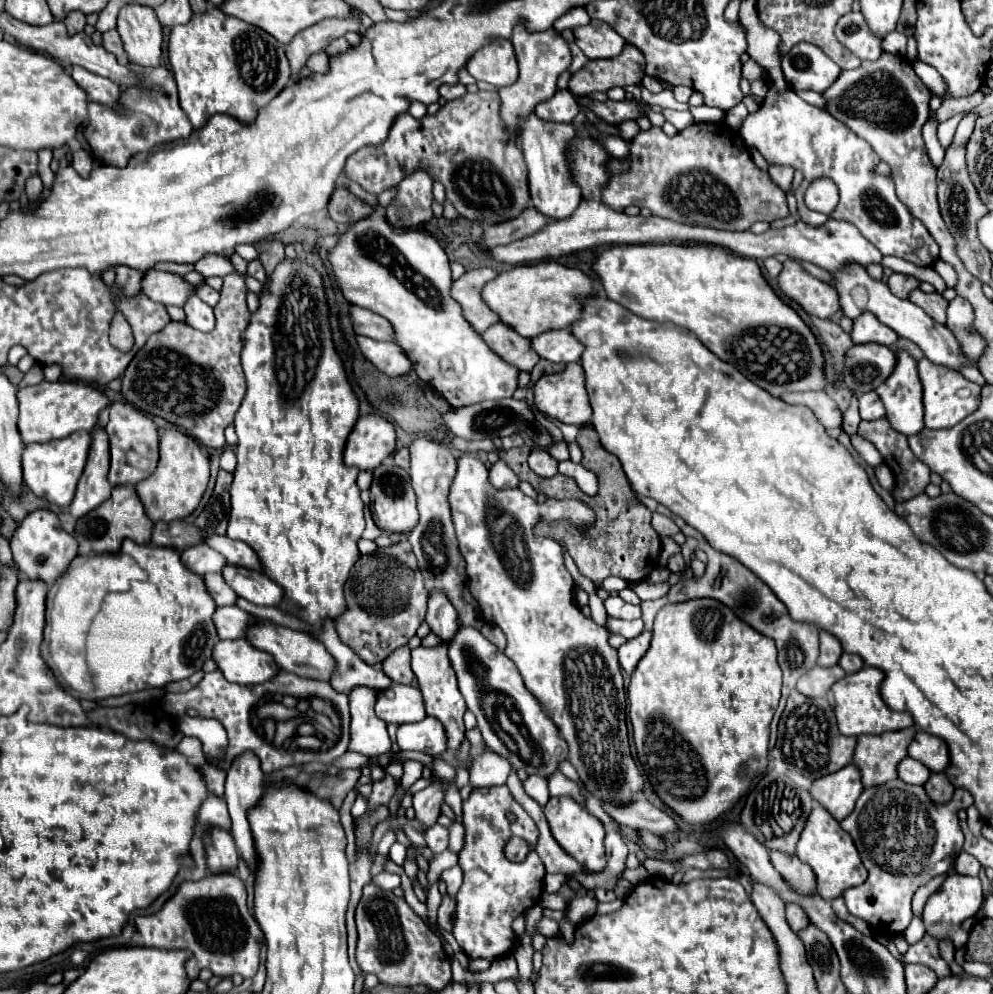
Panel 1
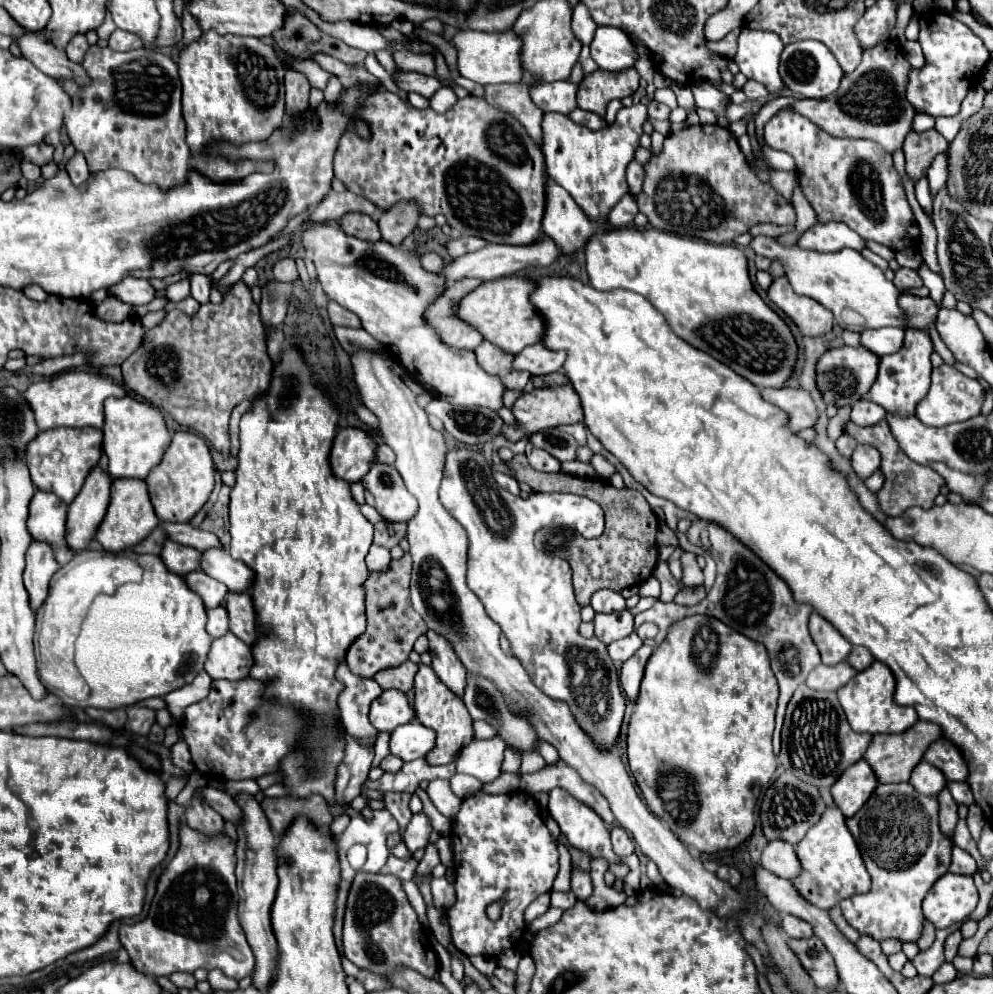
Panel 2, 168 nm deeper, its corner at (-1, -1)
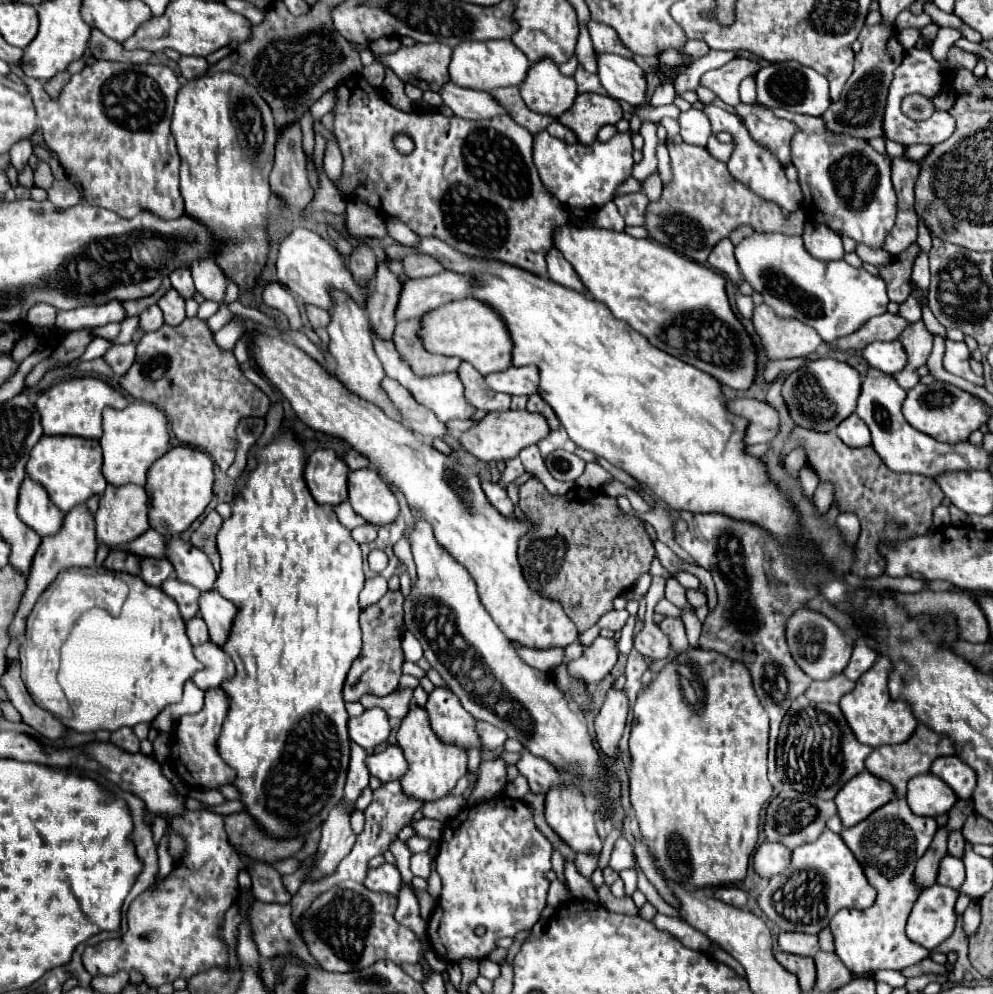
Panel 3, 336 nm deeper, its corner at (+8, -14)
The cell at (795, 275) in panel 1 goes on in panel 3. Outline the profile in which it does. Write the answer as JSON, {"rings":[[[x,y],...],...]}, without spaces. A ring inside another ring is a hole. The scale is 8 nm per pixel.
{"rings":[[[765,303],[753,311],[751,321],[761,339],[761,349],[771,361],[807,357],[823,343],[813,327],[793,319],[779,319]]]}

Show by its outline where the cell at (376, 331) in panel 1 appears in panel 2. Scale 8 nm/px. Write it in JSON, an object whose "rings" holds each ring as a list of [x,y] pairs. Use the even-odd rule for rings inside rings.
{"rings":[[[328,302],[328,314],[330,314],[330,320],[332,320],[332,324],[336,324],[336,326],[348,326],[348,328],[362,328],[362,322],[360,322],[360,318],[354,314],[354,312],[350,312],[350,310],[346,310],[346,308],[342,308],[338,302]]]}

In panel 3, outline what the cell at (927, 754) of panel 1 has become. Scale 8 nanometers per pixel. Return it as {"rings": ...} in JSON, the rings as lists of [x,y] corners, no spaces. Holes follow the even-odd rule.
{"rings":[[[957,755],[937,759],[931,765],[931,773],[941,777],[957,793],[959,799],[971,799],[971,793],[973,793],[973,789],[977,785],[977,775]]]}

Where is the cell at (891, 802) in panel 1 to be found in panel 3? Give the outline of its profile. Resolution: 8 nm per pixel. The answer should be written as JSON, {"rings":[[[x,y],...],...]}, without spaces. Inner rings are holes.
{"rings":[[[893,799],[893,803],[883,805],[869,819],[841,831],[845,845],[853,851],[869,883],[877,889],[877,899],[869,909],[841,909],[829,925],[835,939],[835,953],[853,975],[879,969],[901,971],[929,957],[925,947],[907,939],[905,923],[919,897],[919,889],[913,885],[913,869],[931,845],[935,831],[935,819],[915,815],[905,799]]]}

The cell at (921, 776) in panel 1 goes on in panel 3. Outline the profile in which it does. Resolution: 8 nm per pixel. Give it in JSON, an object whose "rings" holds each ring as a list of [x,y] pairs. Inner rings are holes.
{"rings":[[[933,773],[917,775],[909,781],[907,803],[915,815],[937,817],[937,815],[949,813],[955,801],[957,801],[957,795],[953,793],[953,789],[949,789],[947,783],[935,777]]]}

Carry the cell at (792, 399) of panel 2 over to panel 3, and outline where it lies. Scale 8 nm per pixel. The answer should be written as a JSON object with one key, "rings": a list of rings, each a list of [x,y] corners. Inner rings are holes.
{"rings":[[[747,397],[735,399],[727,403],[727,409],[747,421],[747,431],[743,439],[745,445],[769,443],[777,435],[777,425],[779,425],[777,411],[765,401],[747,399]]]}

